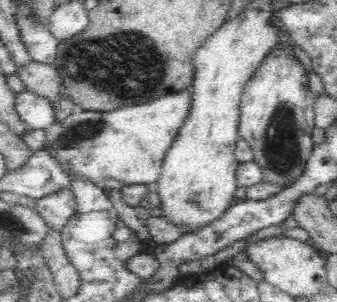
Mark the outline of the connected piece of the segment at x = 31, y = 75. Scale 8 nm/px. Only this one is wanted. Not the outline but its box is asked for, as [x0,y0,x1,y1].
[16,60,60,102]

